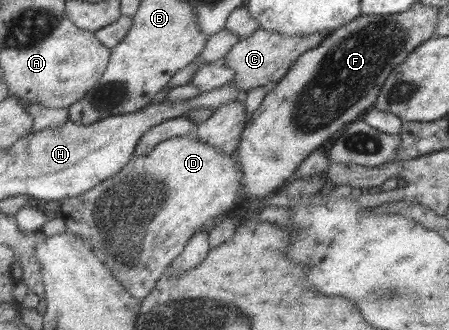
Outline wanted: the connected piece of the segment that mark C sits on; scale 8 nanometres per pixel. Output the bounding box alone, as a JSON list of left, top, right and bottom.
[222,29,330,93]

